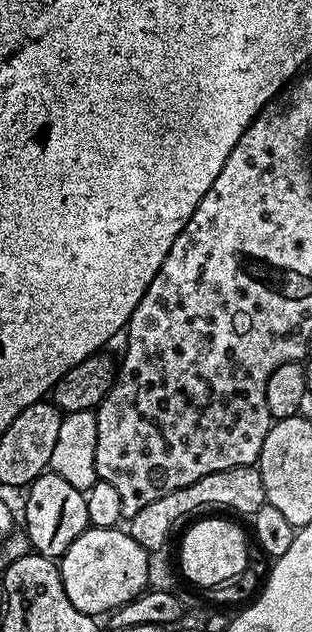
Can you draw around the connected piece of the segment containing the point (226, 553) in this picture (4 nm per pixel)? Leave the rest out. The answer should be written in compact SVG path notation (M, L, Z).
M203 515L195 519L200 519L200 521L192 520L190 522L192 525L184 531L183 538L179 541L179 569L183 572L185 580L200 585L203 591L210 591L215 585L241 575L241 571L245 571L249 563L249 557L247 557L248 530L244 526L243 530L237 522L230 521L230 519L235 520L230 516L207 516L211 515Z

